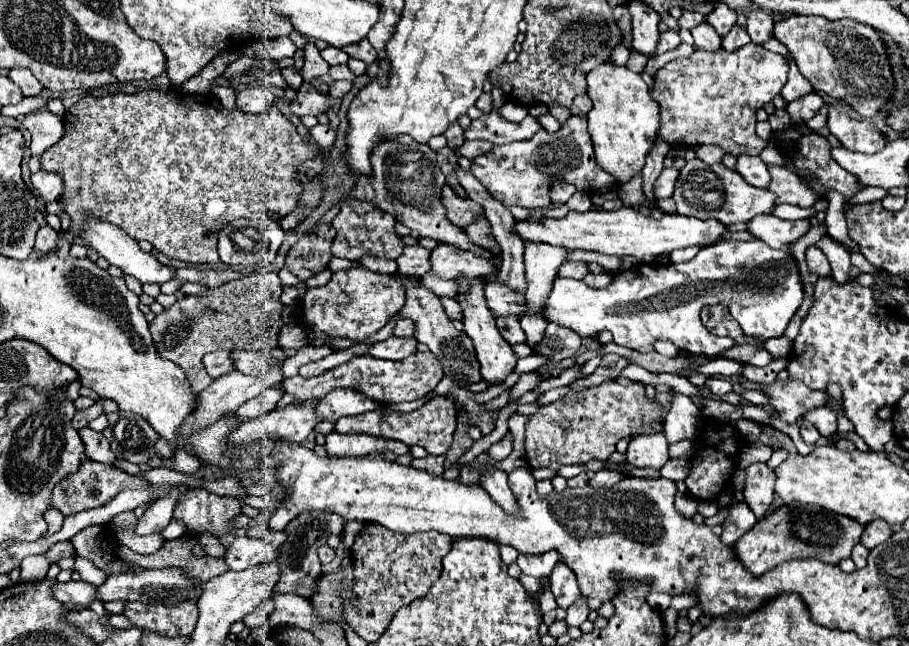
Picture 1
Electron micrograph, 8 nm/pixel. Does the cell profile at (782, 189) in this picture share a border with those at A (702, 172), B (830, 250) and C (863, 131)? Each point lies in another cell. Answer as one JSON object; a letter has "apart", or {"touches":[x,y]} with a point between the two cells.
{"A":{"touches":[774,195]},"B":"apart","C":"apart"}

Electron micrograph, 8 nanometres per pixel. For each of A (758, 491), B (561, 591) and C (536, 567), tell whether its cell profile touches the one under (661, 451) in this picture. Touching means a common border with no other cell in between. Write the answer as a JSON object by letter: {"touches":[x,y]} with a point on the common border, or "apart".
{"A":"apart","B":"apart","C":"apart"}

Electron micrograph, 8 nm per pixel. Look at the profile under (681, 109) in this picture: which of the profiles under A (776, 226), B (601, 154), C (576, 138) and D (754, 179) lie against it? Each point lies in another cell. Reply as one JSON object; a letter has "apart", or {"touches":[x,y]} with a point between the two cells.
{"A":"apart","B":{"touches":[658,111]},"C":"apart","D":{"touches":[748,155]}}

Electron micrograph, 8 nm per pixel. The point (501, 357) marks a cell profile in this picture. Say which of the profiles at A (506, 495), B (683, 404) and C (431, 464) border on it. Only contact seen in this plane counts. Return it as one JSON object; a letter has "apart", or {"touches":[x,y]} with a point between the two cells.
{"A":"apart","B":"apart","C":"apart"}

